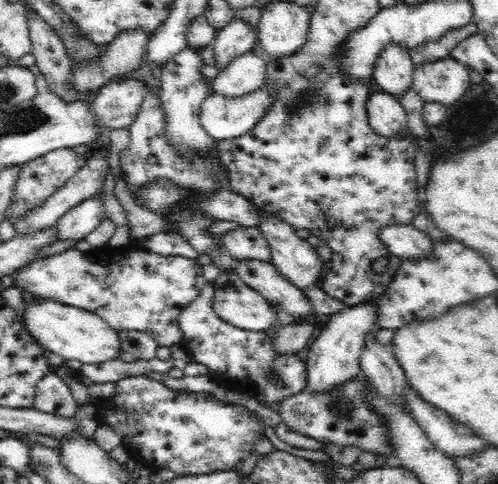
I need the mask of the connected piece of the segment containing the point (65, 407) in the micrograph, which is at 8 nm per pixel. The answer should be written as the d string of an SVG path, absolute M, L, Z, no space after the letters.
M51 370L36 384L33 407L42 413L72 419L77 401L58 370Z

